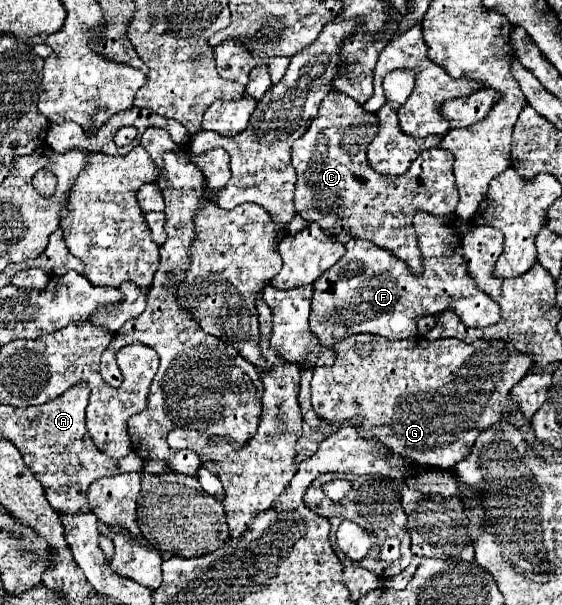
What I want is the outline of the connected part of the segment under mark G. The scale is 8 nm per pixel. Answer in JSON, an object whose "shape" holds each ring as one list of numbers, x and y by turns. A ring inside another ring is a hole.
{"shape":[[357,333,353,337,345,337,343,341,339,341,337,345,333,345,335,353,337,353,337,359,331,367,317,367,313,369,315,375,313,375,313,381,311,381,311,403,313,403,313,409,315,413,325,419,327,423,331,425,343,425,345,421,349,419,355,419,355,425,359,427,359,435,361,437,367,437,367,439,377,439,381,443,385,443,389,449,393,449,395,453,407,457,409,461,417,463,417,465,425,465,425,467,437,467,437,469,453,469,455,463,459,463,461,459,465,459,471,451,471,445,475,443,477,435,493,425,503,409,505,409,505,403,507,403,507,397,509,397,509,391,513,389,513,385,525,377,529,373,529,369,533,367,533,361,527,353,517,353,513,349,513,345,509,345,507,341,501,341,501,339,491,339,491,341,475,341,475,343,463,343,463,341,457,341,457,339,441,339,441,341,433,341,429,343,425,337,421,335,415,335,415,337,409,337,409,339,401,339,401,341,389,341,385,337,379,337,379,335,367,335,367,333]]}

